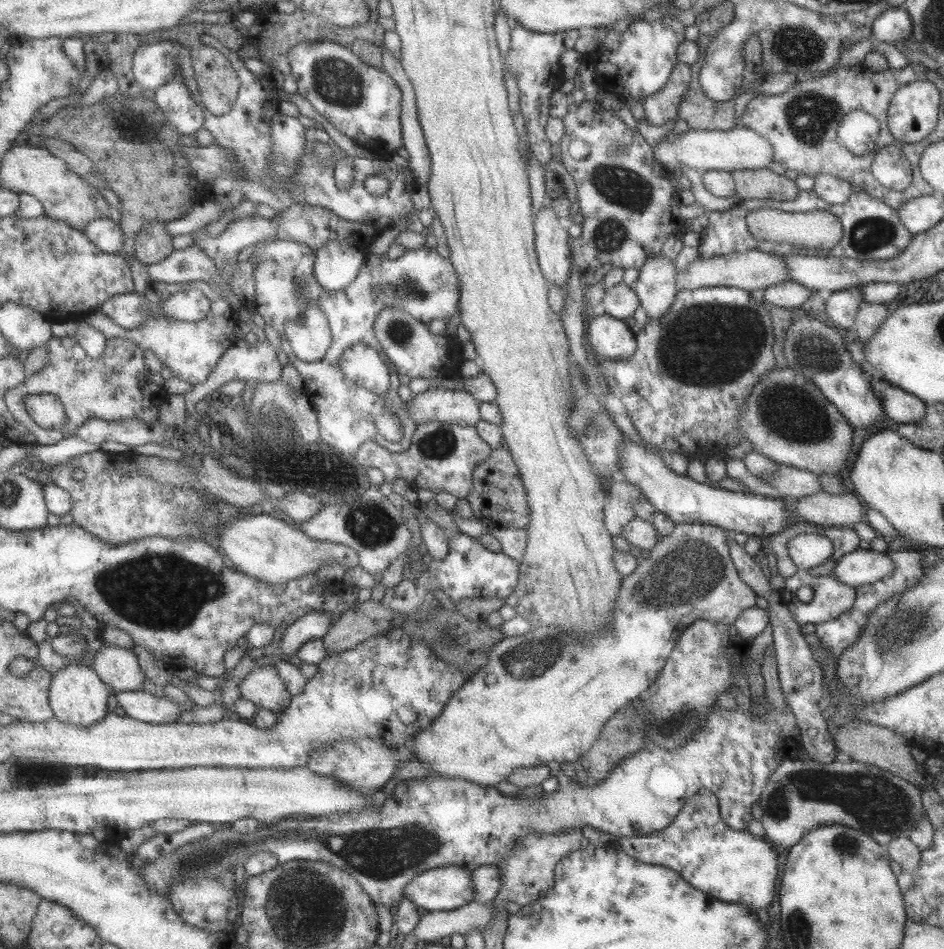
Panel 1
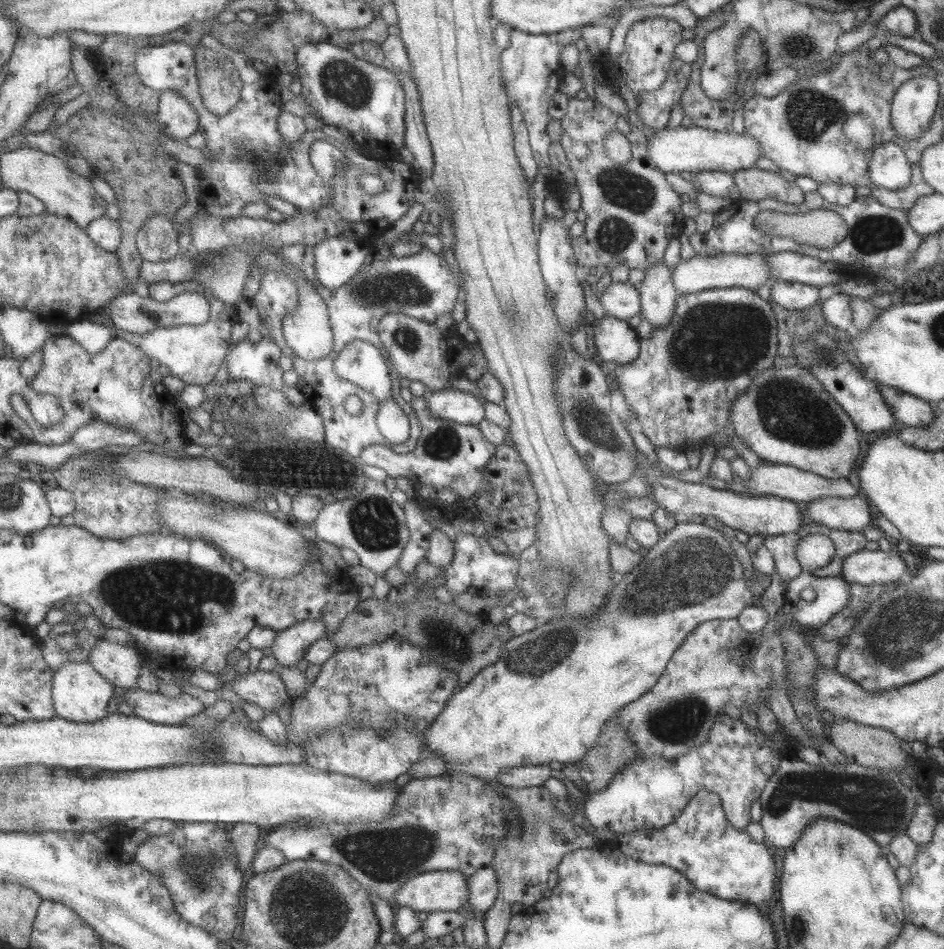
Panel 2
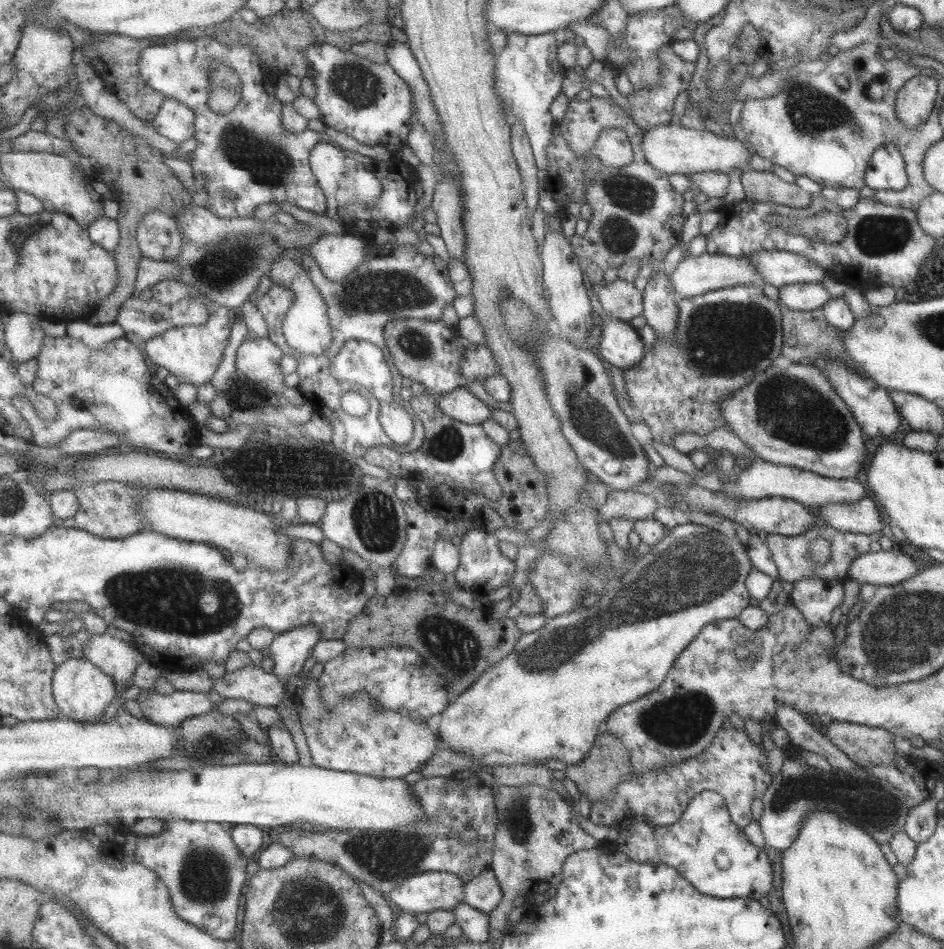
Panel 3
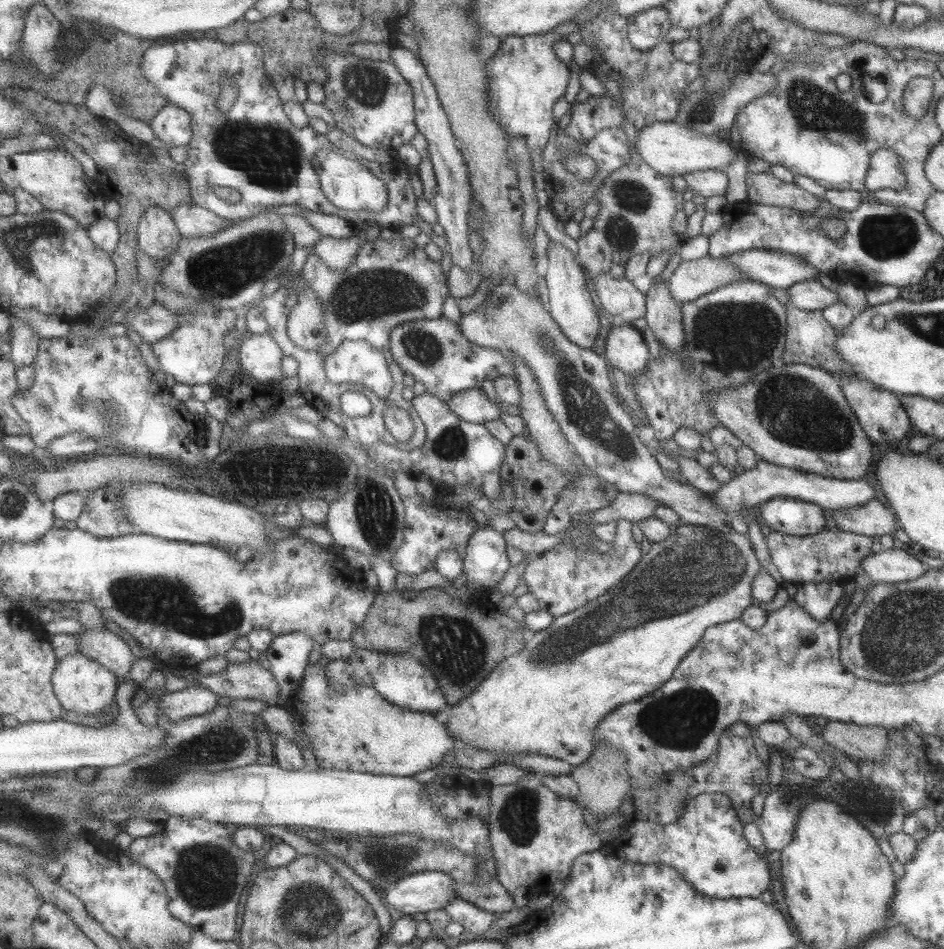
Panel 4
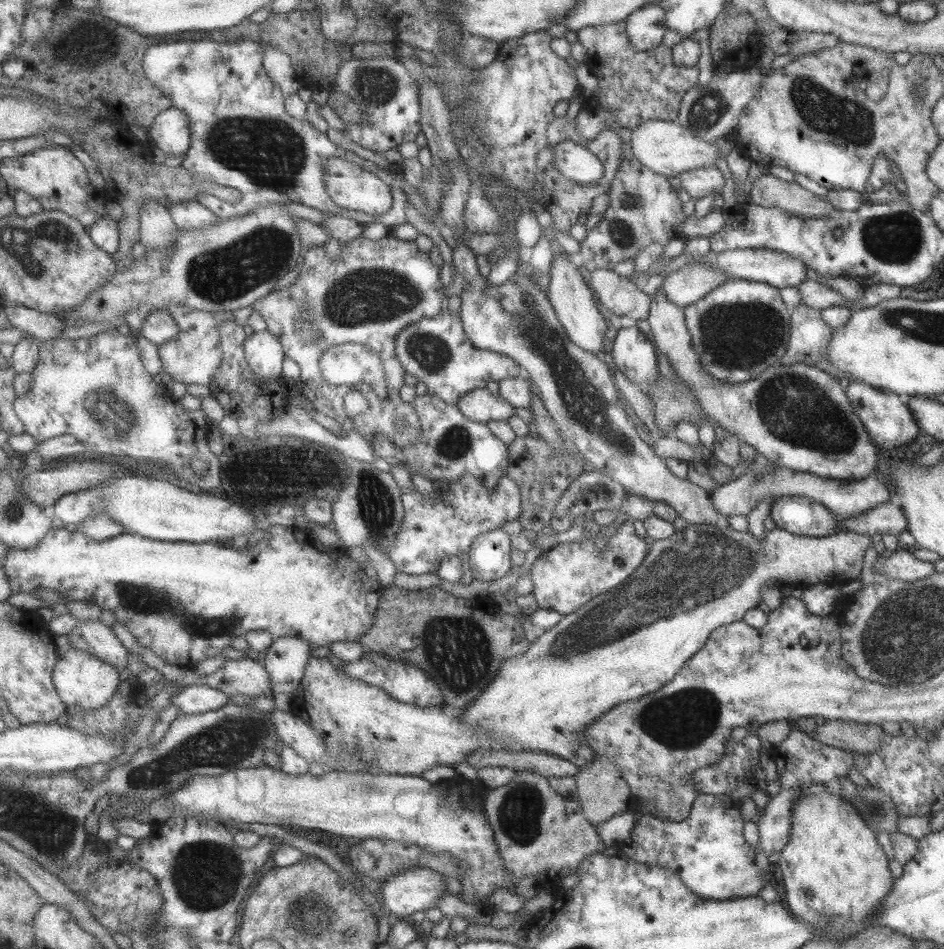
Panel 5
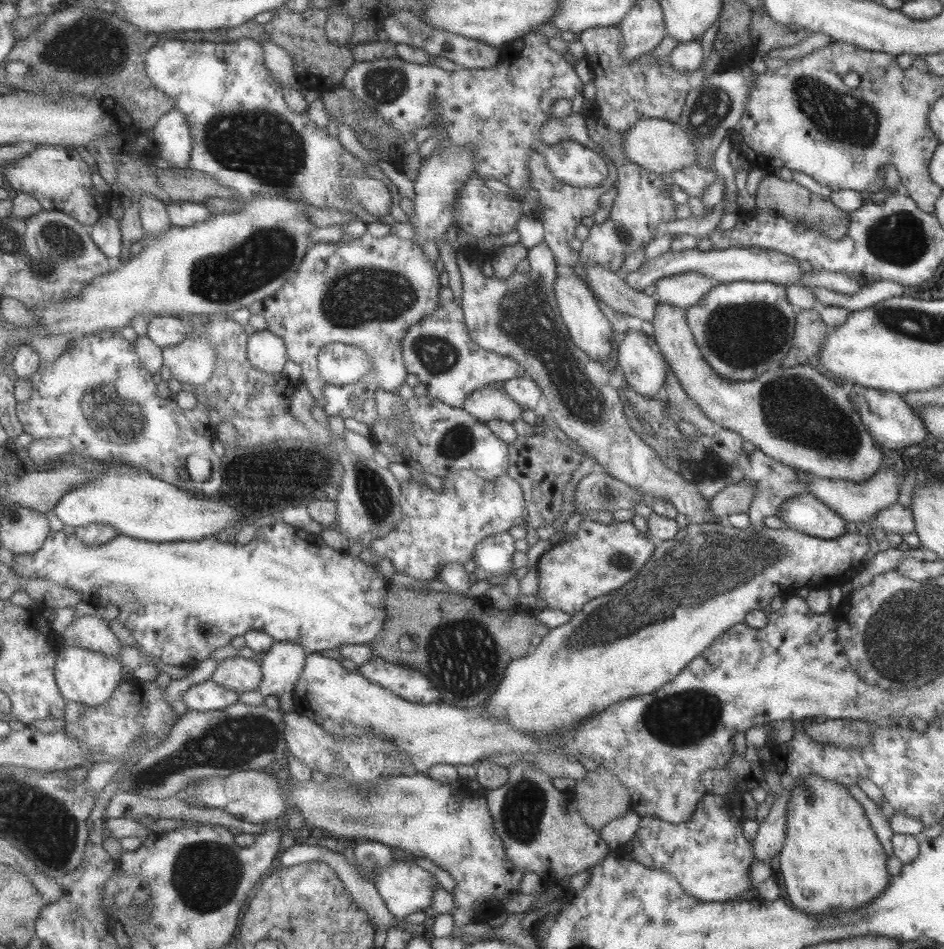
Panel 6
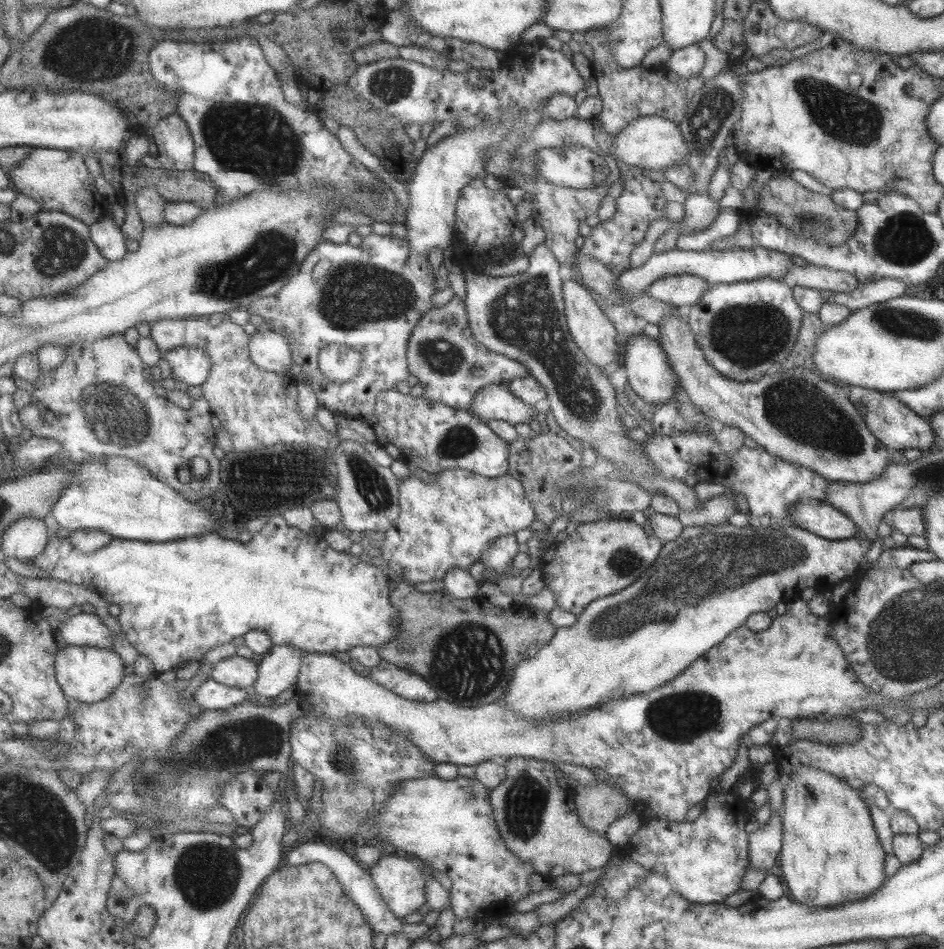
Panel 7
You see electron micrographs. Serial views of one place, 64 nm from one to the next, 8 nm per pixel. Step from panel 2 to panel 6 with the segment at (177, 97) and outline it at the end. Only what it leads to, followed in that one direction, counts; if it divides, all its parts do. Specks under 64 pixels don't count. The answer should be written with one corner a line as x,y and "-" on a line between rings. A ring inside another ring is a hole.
176,106
175,108
171,108
167,114
164,114
157,121
157,124
152,128
152,132
149,133
148,137
155,144
156,148
158,148
161,158
173,163
175,165
174,168
189,168
195,141
190,122
182,110
179,110

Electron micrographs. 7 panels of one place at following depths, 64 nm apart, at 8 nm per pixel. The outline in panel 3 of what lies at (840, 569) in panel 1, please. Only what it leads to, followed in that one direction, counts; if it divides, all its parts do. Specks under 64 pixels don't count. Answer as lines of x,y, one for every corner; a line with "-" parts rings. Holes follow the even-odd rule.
898,547
889,551
867,551
854,556
847,578
859,585
894,585
921,570
917,561
902,554

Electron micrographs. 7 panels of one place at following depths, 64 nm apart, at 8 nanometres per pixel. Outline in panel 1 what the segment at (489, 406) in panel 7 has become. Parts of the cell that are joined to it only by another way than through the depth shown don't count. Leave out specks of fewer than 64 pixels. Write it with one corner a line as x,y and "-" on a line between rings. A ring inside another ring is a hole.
428,388
406,401
406,410
416,424
432,420
457,423
463,426
476,426
481,422
479,399
463,390
439,390

